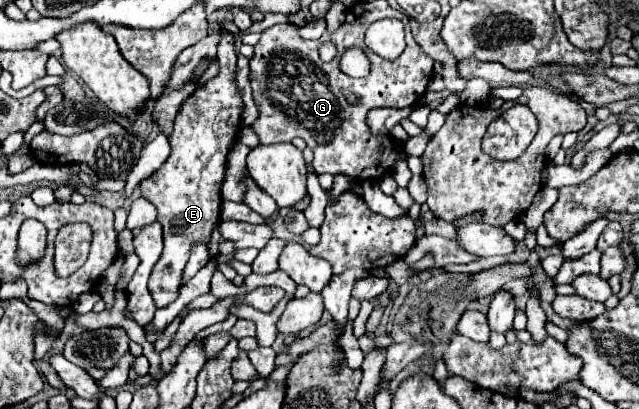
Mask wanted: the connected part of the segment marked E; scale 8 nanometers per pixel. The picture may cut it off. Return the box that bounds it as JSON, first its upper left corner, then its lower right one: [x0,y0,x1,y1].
[141,28,243,308]

